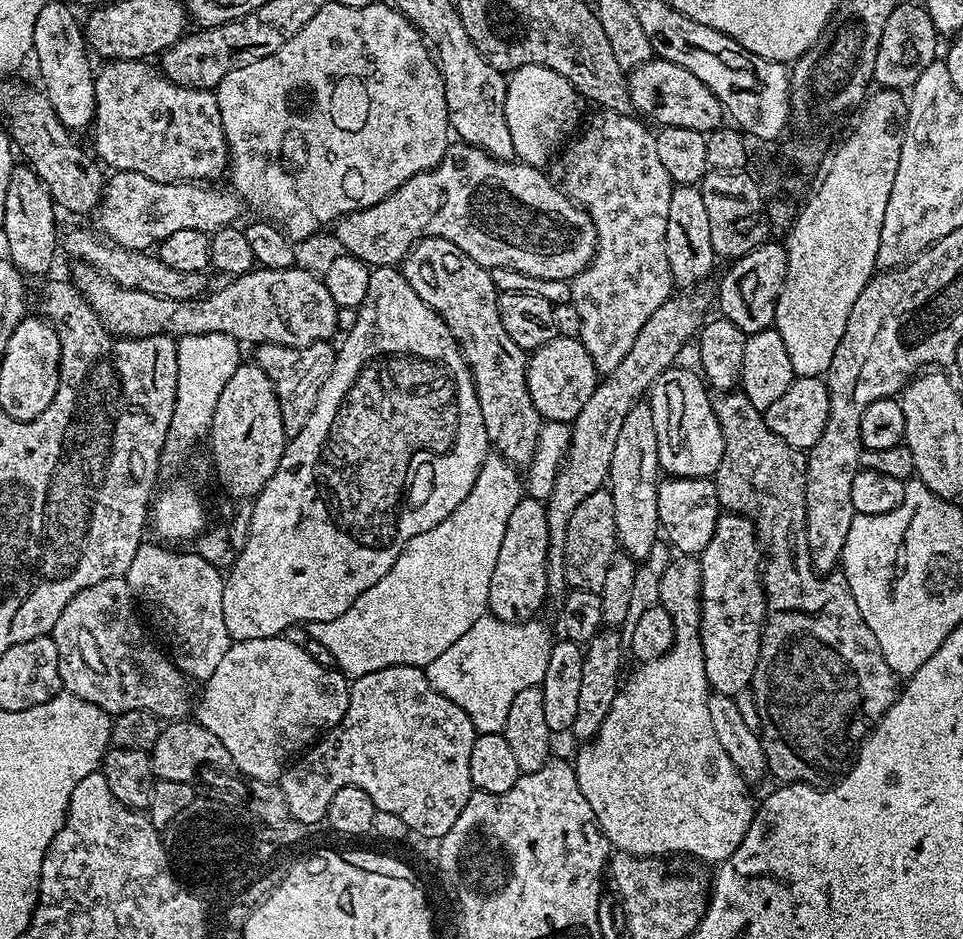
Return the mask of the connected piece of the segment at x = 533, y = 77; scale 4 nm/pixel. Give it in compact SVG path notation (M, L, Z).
M522 65L507 81L506 124L510 126L515 159L543 169L552 151L559 149L581 127L582 95L567 76L545 65Z

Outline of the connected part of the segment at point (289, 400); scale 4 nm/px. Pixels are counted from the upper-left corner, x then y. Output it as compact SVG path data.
M320 340L301 348L257 343L254 350L256 350L254 363L266 370L266 374L276 391L278 404L282 410L282 426L285 434L289 438L298 435L302 426L306 426L310 414L314 414L318 394L322 390L330 370L334 370L337 349L331 343Z

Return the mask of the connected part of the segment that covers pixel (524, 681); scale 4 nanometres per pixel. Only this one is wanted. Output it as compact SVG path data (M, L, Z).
M486 614L428 664L430 686L464 710L478 734L503 733L515 695L543 683L554 636L541 622L508 623Z

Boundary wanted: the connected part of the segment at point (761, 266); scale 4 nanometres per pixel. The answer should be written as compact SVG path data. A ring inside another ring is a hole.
M775 240L737 258L720 284L720 310L725 319L734 322L747 335L758 333L773 325L777 300L788 273L787 247Z

